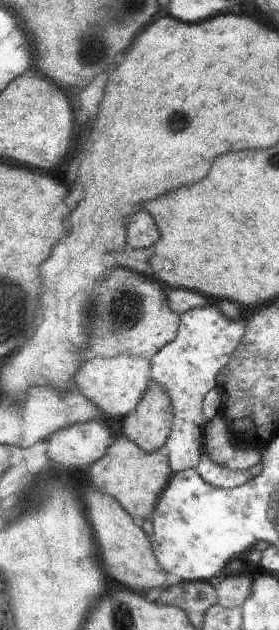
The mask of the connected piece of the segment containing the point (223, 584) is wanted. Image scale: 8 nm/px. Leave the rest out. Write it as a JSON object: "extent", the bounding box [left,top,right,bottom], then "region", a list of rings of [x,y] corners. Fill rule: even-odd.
{"extent":[214,574,253,608],"region":[[[251,574],[223,575],[214,582],[219,598],[218,604],[225,608],[242,606],[249,598],[253,584]]]}

